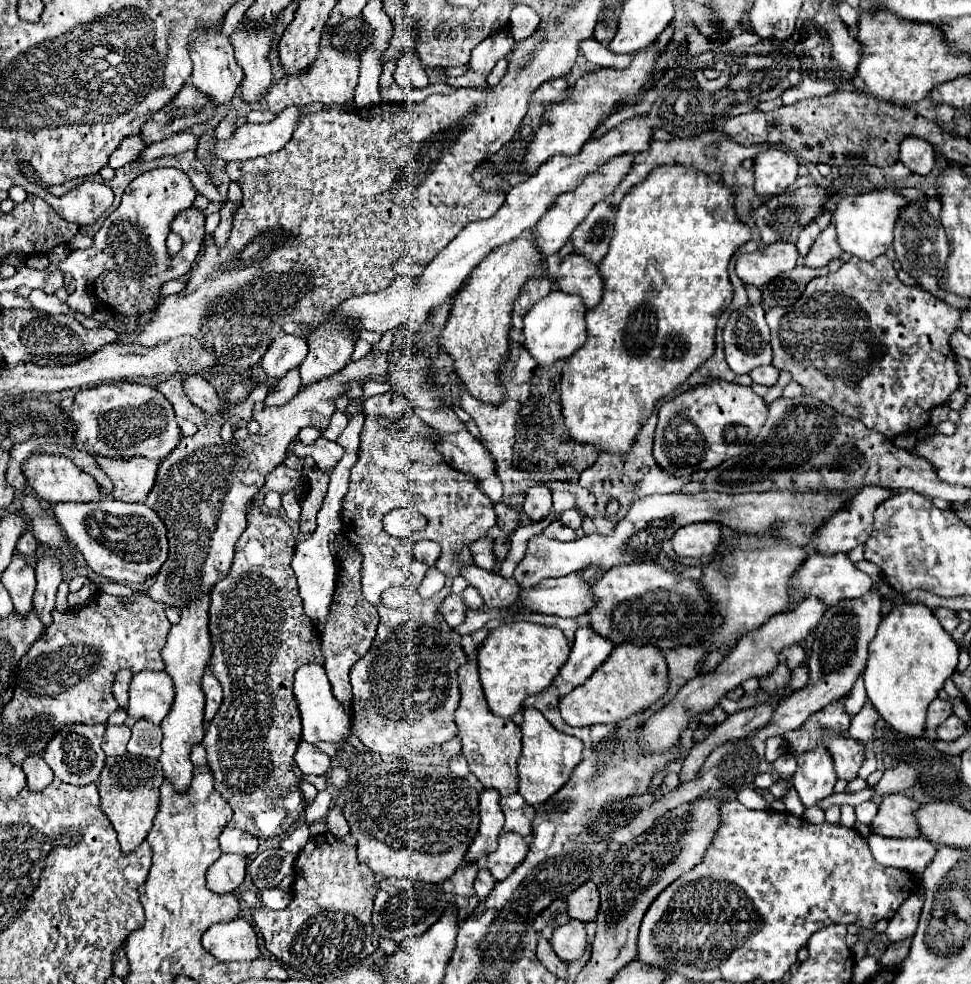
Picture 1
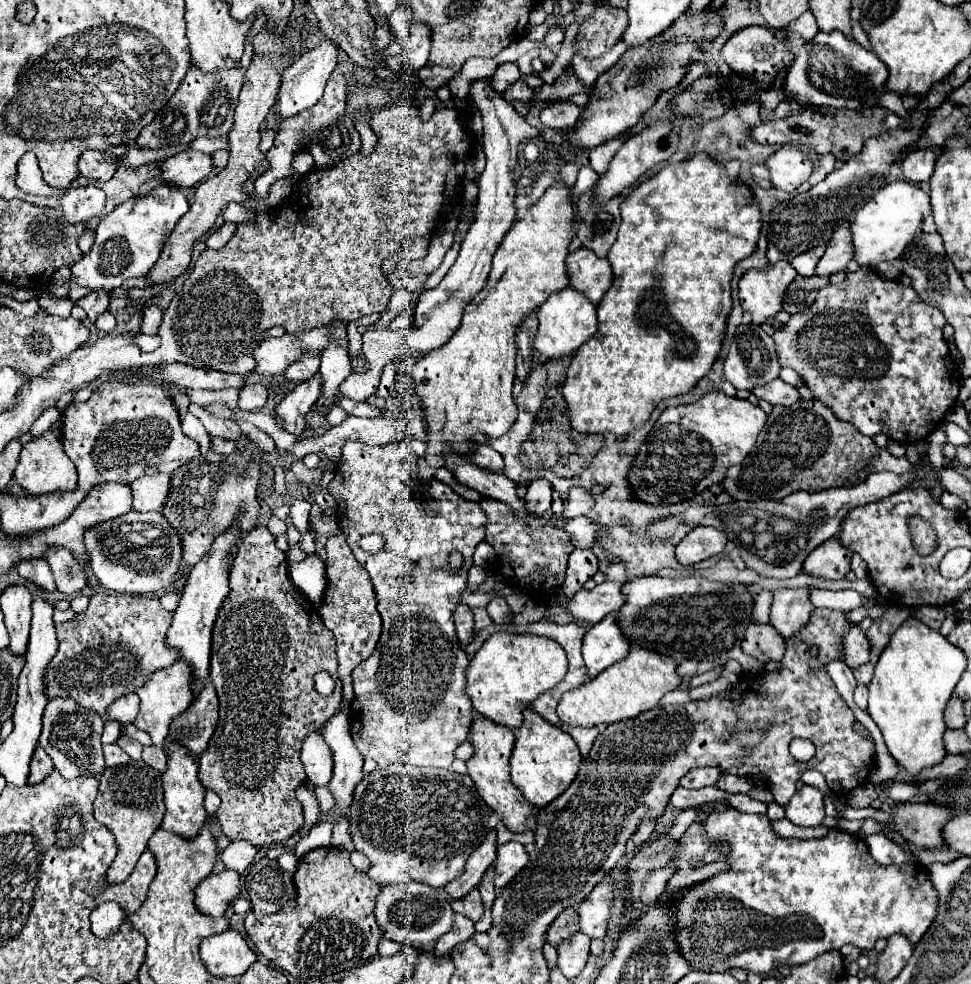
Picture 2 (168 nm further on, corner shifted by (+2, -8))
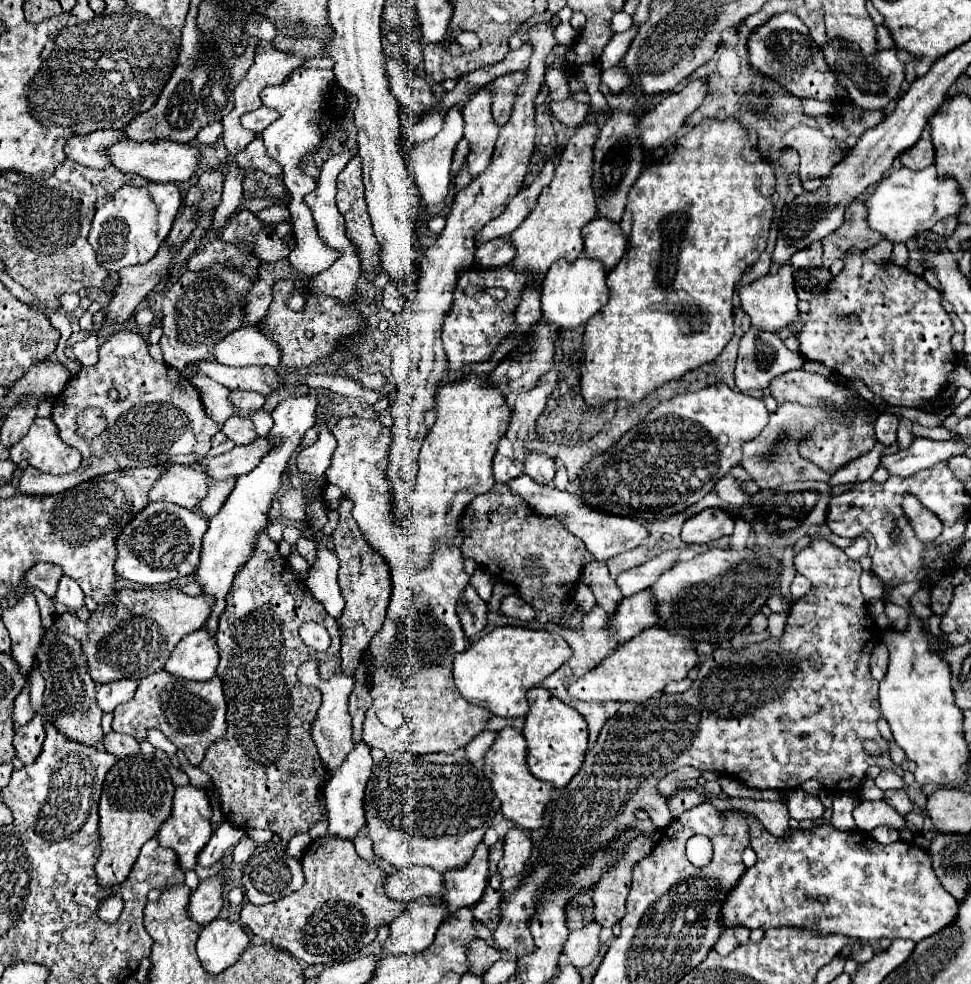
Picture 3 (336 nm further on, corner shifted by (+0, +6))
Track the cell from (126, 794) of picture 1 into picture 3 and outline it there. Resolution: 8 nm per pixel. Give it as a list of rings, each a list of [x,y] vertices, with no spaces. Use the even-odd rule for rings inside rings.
[[[137,753],[115,761],[107,773],[99,799],[101,857],[95,865],[95,873],[101,885],[117,885],[129,875],[143,843],[153,839],[161,821],[169,817],[173,789],[175,787],[165,765],[153,755]]]

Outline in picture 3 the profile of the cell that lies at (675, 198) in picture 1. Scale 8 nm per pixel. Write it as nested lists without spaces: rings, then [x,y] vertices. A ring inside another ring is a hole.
[[[707,119],[701,121],[695,129],[691,129],[685,137],[677,141],[677,147],[673,152],[659,160],[658,164],[653,164],[643,169],[643,173],[637,177],[633,187],[629,189],[627,195],[627,207],[623,213],[623,219],[619,223],[623,235],[627,237],[627,253],[621,257],[621,261],[615,265],[615,269],[607,275],[607,287],[609,287],[609,303],[597,313],[597,317],[589,319],[585,325],[583,333],[583,359],[580,362],[579,371],[581,375],[581,395],[587,405],[603,405],[607,401],[623,399],[631,405],[641,403],[649,393],[653,393],[657,387],[661,387],[667,381],[681,379],[687,371],[693,371],[705,363],[711,363],[723,347],[729,343],[733,337],[733,291],[735,285],[741,281],[743,271],[751,265],[753,259],[761,255],[761,251],[767,245],[769,237],[769,225],[773,219],[773,203],[771,203],[771,193],[775,191],[775,175],[769,167],[769,163],[759,155],[757,147],[751,145],[747,133],[737,125],[737,121],[727,119],[727,121],[715,121]]]

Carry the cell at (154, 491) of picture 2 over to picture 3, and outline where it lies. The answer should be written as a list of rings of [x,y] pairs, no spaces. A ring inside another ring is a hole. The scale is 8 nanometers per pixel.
[[[177,463],[165,465],[163,471],[149,491],[149,501],[171,501],[193,511],[207,493],[205,475],[193,465]]]

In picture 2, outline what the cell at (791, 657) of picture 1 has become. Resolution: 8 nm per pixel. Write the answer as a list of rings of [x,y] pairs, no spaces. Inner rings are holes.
[[[749,625],[741,649],[761,663],[781,661],[785,653],[785,639],[771,625]]]

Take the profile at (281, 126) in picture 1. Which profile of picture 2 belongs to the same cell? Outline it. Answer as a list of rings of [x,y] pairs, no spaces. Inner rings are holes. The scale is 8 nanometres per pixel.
[[[181,151],[177,155],[165,157],[159,165],[163,181],[175,187],[195,187],[211,173],[211,155],[199,151]]]

